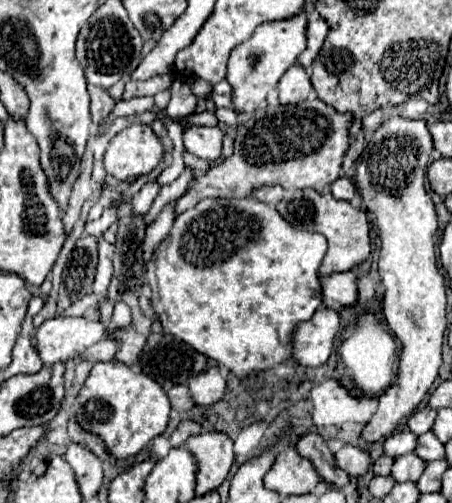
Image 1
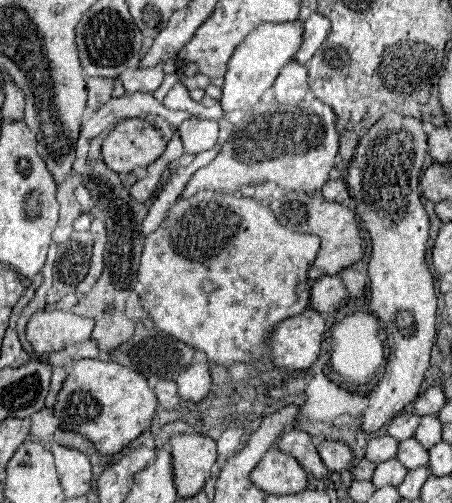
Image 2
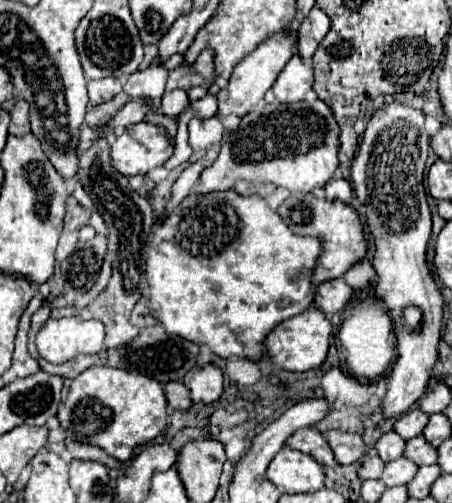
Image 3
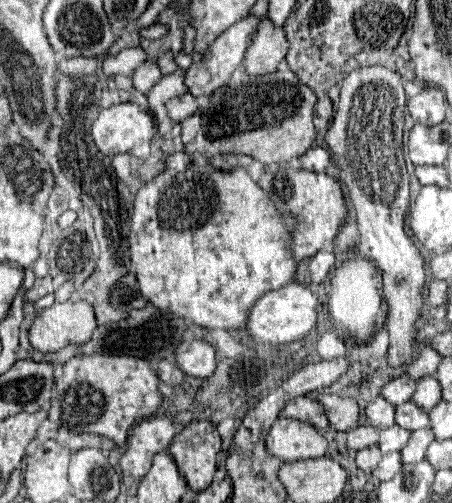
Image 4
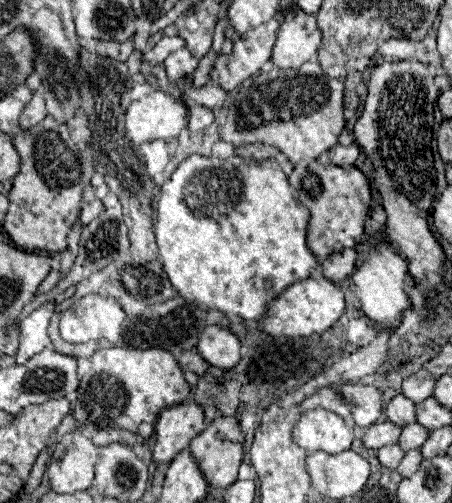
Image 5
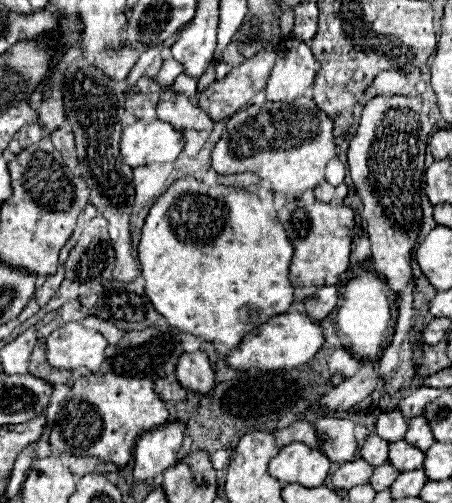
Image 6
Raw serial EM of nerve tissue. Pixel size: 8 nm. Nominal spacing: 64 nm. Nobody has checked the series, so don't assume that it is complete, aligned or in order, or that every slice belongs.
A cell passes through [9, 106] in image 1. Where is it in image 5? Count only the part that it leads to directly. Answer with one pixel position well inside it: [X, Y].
[37, 111]

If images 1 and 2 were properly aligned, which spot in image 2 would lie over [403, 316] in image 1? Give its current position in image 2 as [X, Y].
[393, 319]

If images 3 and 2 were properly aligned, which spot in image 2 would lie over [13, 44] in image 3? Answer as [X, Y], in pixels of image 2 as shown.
[12, 36]

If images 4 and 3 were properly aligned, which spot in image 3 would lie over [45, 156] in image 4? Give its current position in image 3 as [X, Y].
[65, 170]

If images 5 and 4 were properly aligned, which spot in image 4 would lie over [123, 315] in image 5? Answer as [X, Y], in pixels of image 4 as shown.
[95, 324]

